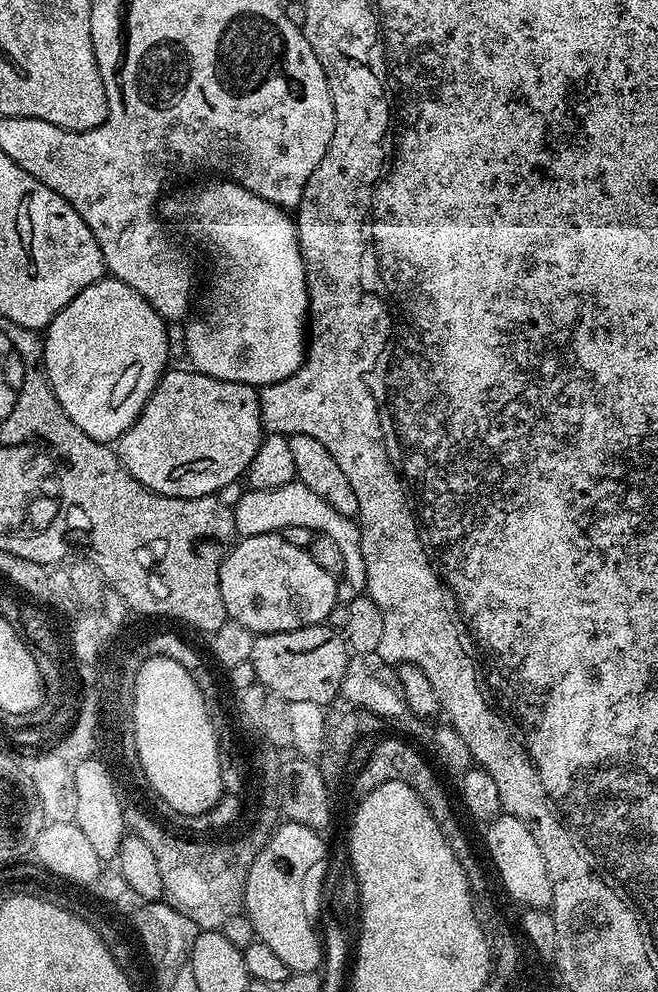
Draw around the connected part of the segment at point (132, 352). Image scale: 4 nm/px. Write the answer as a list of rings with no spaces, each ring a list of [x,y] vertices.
[[[105,278],[86,286],[54,319],[42,336],[42,367],[52,393],[58,398],[66,418],[100,444],[120,439],[122,433],[138,418],[150,394],[164,375],[168,364],[168,332],[165,320],[150,306],[138,290],[126,282]]]

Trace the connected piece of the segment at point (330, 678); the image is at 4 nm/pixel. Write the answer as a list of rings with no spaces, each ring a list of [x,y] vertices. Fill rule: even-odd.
[[[325,622],[298,630],[259,633],[254,642],[251,661],[257,681],[268,689],[271,695],[280,696],[288,702],[318,702],[328,706],[340,696],[340,687],[346,678],[349,659],[350,649],[345,633],[330,627]]]

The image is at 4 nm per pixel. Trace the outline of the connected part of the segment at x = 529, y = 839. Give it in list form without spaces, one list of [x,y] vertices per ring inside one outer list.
[[[518,817],[500,820],[496,827],[487,825],[484,840],[488,843],[487,855],[494,854],[498,864],[498,875],[504,884],[509,897],[517,905],[524,904],[525,909],[539,908],[548,910],[552,907],[552,883],[546,870],[546,858],[542,858],[542,850],[538,846],[538,838]]]

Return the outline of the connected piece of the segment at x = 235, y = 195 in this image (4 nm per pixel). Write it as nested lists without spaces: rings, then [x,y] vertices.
[[[227,178],[213,180],[216,180],[213,184],[192,188],[181,196],[172,196],[169,200],[167,197],[162,204],[162,212],[172,220],[180,219],[188,227],[189,234],[197,236],[205,250],[216,259],[212,264],[213,284],[208,288],[204,309],[197,320],[189,319],[183,325],[187,363],[195,371],[226,382],[253,386],[277,384],[299,370],[306,351],[308,283],[300,240],[296,237],[296,222],[285,209],[266,202],[266,198],[246,190],[241,184]]]

